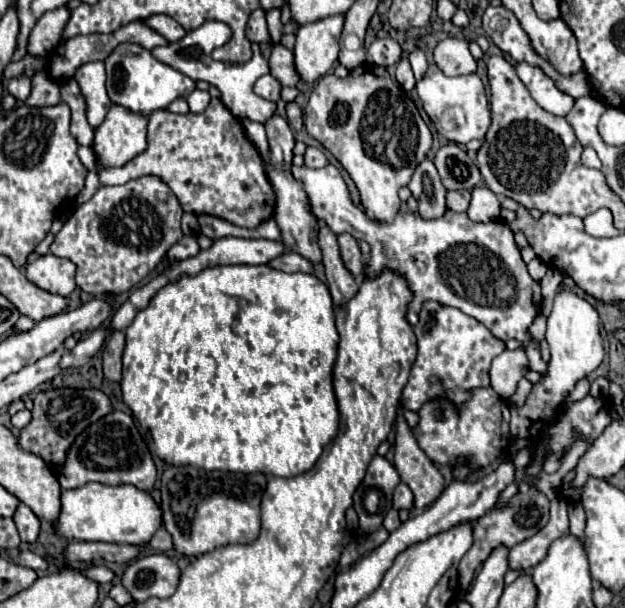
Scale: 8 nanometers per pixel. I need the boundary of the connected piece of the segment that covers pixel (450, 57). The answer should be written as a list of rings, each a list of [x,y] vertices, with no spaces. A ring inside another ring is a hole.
[[[448,38],[442,40],[434,50],[434,62],[446,76],[460,76],[460,74],[474,74],[476,60],[470,54],[466,40]]]

